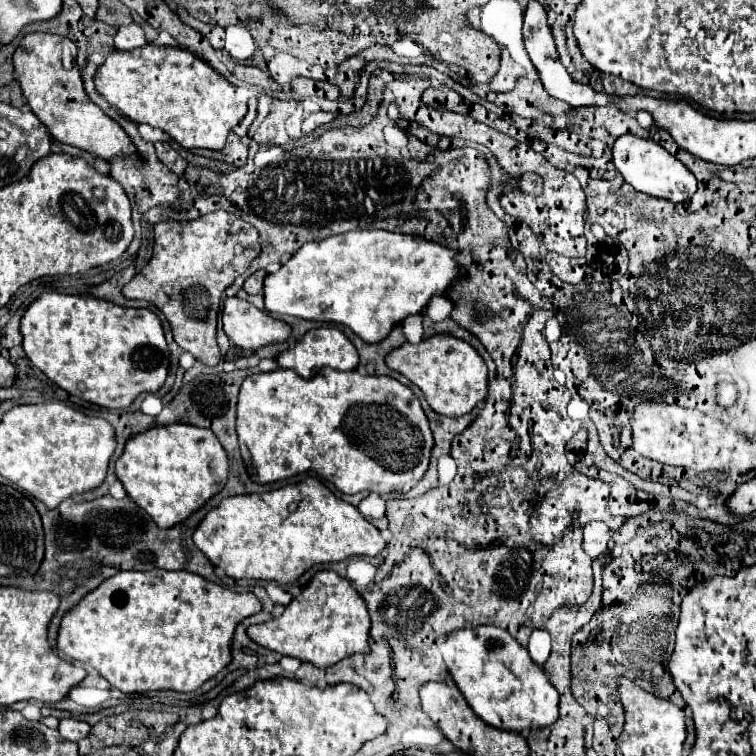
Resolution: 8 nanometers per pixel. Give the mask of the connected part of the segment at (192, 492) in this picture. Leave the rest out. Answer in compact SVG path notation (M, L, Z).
M165 425L147 429L125 443L123 455L115 463L117 479L123 483L127 495L141 509L145 509L161 529L169 529L175 523L181 523L195 509L205 505L227 481L227 471L229 461L217 437L209 429L197 429L195 425Z

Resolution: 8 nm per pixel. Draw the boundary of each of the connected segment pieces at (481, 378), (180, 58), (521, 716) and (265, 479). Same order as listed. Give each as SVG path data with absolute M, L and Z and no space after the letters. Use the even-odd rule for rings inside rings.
M433 335L421 345L405 343L393 349L385 357L387 367L407 377L413 385L417 385L431 409L439 415L461 417L469 413L479 401L487 395L487 365L481 355L467 343L453 335Z
M149 43L133 51L115 51L97 69L95 87L119 113L165 131L185 149L223 149L229 131L247 113L247 107L237 103L233 85L181 47Z
M495 625L459 629L437 639L437 647L441 649L447 669L469 707L487 725L521 733L523 729L541 729L557 721L557 689L549 683L543 669L533 663L527 649L521 647L505 629Z
M335 327L311 329L293 349L279 353L275 361L281 369L269 373L255 373L243 381L237 403L237 435L239 443L243 443L249 449L249 459L245 461L245 465L253 481L263 485L293 477L297 473L313 471L319 477L333 483L339 491L353 495L359 491L407 493L423 477L429 465L433 437L419 399L413 395L409 387L401 385L393 377L373 377L361 375L359 371L351 371L357 367L359 355L353 343L339 329ZM319 369L321 373L317 373L317 377L311 377L313 371ZM421 441L423 441L423 465L419 463Z

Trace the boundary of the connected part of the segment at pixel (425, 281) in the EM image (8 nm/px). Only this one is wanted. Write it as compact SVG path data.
M349 231L333 235L323 241L305 243L277 273L265 277L263 297L265 309L279 315L293 315L309 321L331 321L349 327L367 343L377 343L387 337L393 325L401 323L407 315L423 313L433 295L443 295L451 281L457 277L455 263L457 249L449 249L435 241L421 237L391 233L391 231Z

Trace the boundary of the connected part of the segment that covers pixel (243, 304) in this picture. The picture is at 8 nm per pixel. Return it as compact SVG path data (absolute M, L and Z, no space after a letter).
M229 297L223 301L221 323L229 341L241 349L253 351L285 341L291 333L291 327L285 321L259 311L253 303L239 297Z

